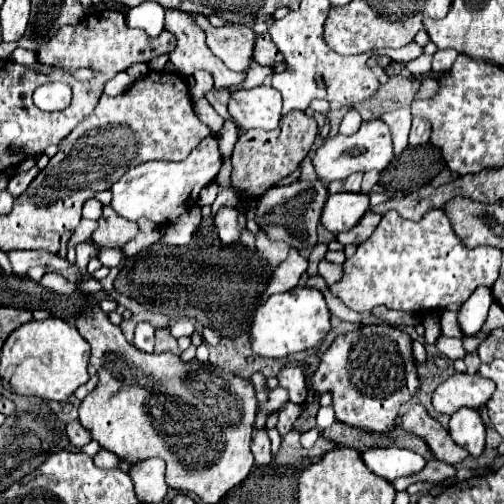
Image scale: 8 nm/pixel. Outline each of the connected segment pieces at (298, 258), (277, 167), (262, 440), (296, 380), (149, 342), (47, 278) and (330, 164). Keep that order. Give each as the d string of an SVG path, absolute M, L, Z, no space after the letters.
M290 249L288 259L272 271L270 281L262 293L262 301L266 301L266 297L272 293L284 293L288 289L294 289L302 277L302 273L306 273L306 269L308 269L308 261L300 253Z
M292 111L288 115L284 115L280 119L280 125L272 131L262 131L264 135L250 135L250 131L246 131L232 153L232 185L246 197L256 197L266 193L272 185L276 185L280 179L288 177L290 173L294 173L302 159L310 153L314 139L318 135L318 127L316 121L312 117L308 117L306 113L300 111Z
M260 429L260 431L254 433L254 439L252 439L252 455L254 455L256 465L268 465L268 463L272 463L270 439L268 439L268 435L266 435L264 429Z
M284 367L278 375L278 385L286 387L290 391L290 401L292 403L302 403L306 401L306 383L300 367Z
M138 323L132 345L144 353L152 353L152 349L154 349L154 327L148 323Z
M46 273L42 279L40 279L40 285L54 291L54 293L62 293L62 295L70 295L76 291L76 285L66 281L62 275L58 273Z
M372 119L362 123L362 127L358 129L358 133L344 137L344 135L336 135L332 139L326 139L322 143L322 147L314 153L312 161L318 173L320 181L338 181L344 179L352 173L366 173L366 171L384 171L390 161L394 157L394 149L392 149L392 137L390 137L390 129L382 119Z

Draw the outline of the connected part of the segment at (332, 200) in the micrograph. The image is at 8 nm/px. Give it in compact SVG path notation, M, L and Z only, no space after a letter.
M336 193L328 197L320 223L334 235L350 231L362 219L368 207L368 195L364 193Z

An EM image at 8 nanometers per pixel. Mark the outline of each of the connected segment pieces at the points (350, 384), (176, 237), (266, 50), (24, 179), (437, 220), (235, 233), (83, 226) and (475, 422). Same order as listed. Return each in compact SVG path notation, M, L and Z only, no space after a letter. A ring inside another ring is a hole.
M390 325L364 327L334 339L310 383L316 393L332 395L336 421L372 433L390 433L396 427L400 407L420 389L416 359L412 355L410 363L410 353L412 339L406 331Z
M194 205L180 219L176 219L172 225L165 228L161 242L176 247L186 245L192 239L192 233L196 231L196 227L200 225L200 219L202 219L200 205Z
M268 33L258 35L254 61L256 61L258 65L268 65L268 67L274 67L274 65L278 65L278 63L284 61L282 53L276 49L276 45L274 45L274 41L268 37Z
M34 165L30 171L14 175L14 177L10 179L10 183L8 183L8 191L10 191L14 197L20 197L20 195L26 191L26 187L32 183L32 179L34 179L38 173L40 173L40 169Z
M388 211L378 229L368 237L368 241L360 243L356 253L346 259L344 263L344 277L342 281L334 283L330 289L336 297L340 297L350 309L354 311L372 311L376 305L386 305L388 309L398 311L430 311L430 309L444 309L450 303L464 303L468 293L480 285L492 287L500 271L500 249L496 247L476 247L466 249L462 239L454 233L450 219L444 211L426 213L418 223L404 219L398 211Z
M222 207L216 215L214 215L214 227L218 231L218 237L222 241L222 245L232 245L240 239L240 233L246 225L246 219L240 211L236 211L234 207Z
M82 219L80 225L76 227L76 231L74 231L74 235L72 235L72 239L70 239L68 245L78 245L78 243L82 243L82 241L90 241L90 239L92 239L92 233L96 231L96 225L98 225L98 221Z
M458 409L458 413L454 413L450 417L450 435L472 457L478 457L484 451L486 427L484 427L478 411Z

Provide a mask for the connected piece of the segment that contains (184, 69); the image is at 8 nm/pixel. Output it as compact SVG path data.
M166 9L166 17L164 17L164 29L168 29L170 33L176 35L178 39L178 45L176 49L170 53L170 61L172 65L176 67L176 71L184 77L190 77L194 71L198 69L206 69L214 75L214 81L216 81L216 89L228 89L228 87L234 87L234 85L240 85L244 83L244 75L242 73L232 73L216 55L212 55L212 51L208 49L206 45L206 35L204 31L194 23L192 15L190 13L184 13L184 11L172 11L172 9Z

